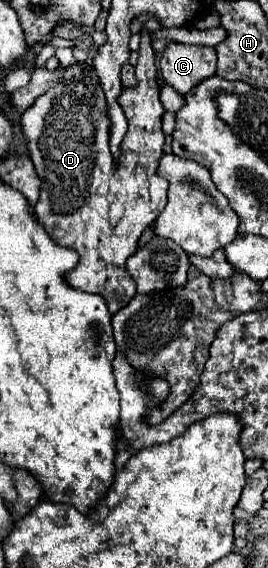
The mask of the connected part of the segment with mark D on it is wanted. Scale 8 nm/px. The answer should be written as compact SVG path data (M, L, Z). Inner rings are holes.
M144 28L140 32L139 57L135 66L137 84L134 88L122 90L124 114L129 125L120 146L118 164L114 164L108 146L110 118L106 112L106 96L102 92L102 84L98 80L98 74L94 72L94 66L86 62L76 62L66 68L60 66L62 80L58 80L58 84L38 96L38 100L22 114L22 132L26 138L26 146L34 168L42 180L40 200L34 206L34 214L60 246L74 248L80 254L78 266L70 274L66 274L68 284L106 298L108 310L112 314L124 308L134 298L136 284L126 272L126 260L138 250L140 234L158 218L158 214L166 206L168 182L156 174L158 160L164 154L162 146L166 136L162 132L162 112L166 110L160 102L156 52L152 48L152 40L152 32Z

